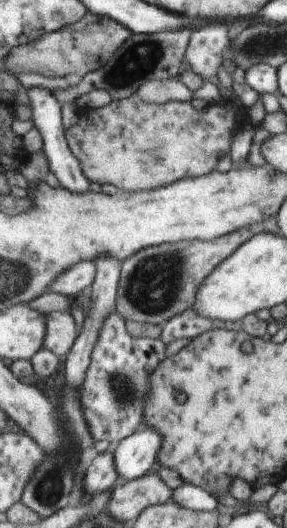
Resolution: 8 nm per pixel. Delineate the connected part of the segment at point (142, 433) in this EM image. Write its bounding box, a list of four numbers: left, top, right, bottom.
[110,426,160,482]

